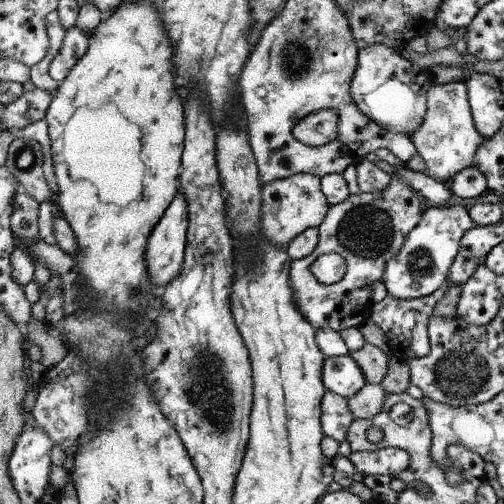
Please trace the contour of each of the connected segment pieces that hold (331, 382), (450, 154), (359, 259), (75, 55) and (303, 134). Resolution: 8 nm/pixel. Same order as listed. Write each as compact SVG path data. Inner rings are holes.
M350 355L325 358L322 382L328 391L349 399L365 386L365 373Z
M465 81L434 84L427 92L425 117L420 128L409 136L426 162L423 174L447 182L464 168L474 165L474 156L486 138L476 130Z
M392 175L390 186L382 192L350 194L344 202L329 206L325 222L318 226L319 236L316 248L306 258L293 261L290 268L290 286L294 289L294 302L296 302L302 316L317 329L331 328L341 332L348 328L364 326L370 320L373 312L373 302L370 298L372 284L382 281L386 264L394 259L398 252L401 252L402 244L405 244L410 232L413 232L413 229L420 222L425 205L425 200L420 194L410 188L400 176ZM328 253L338 253L342 258L345 258L347 266L344 278L333 285L324 284L317 279L317 276L314 276L312 271L313 263L321 255Z
M76 25L67 30L65 40L62 40L62 47L49 67L50 76L54 80L61 83L76 66L77 61L85 56L86 48L89 48L90 36L92 31L82 30Z
M322 109L302 118L292 136L311 147L324 146L336 137L336 110Z

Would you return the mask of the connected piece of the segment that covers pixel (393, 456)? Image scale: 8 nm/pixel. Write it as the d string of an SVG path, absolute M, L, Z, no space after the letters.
M388 447L374 452L354 452L349 456L356 472L363 475L383 476L386 480L398 477L412 462L404 449Z

